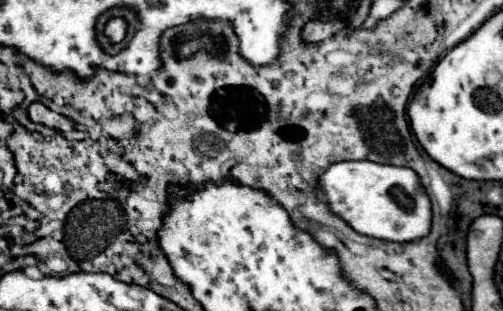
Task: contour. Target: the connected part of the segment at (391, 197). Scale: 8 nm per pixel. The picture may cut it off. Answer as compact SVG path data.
M337 162L319 178L329 208L341 216L359 234L389 240L411 242L425 238L431 230L431 200L411 168L399 168L377 162Z

